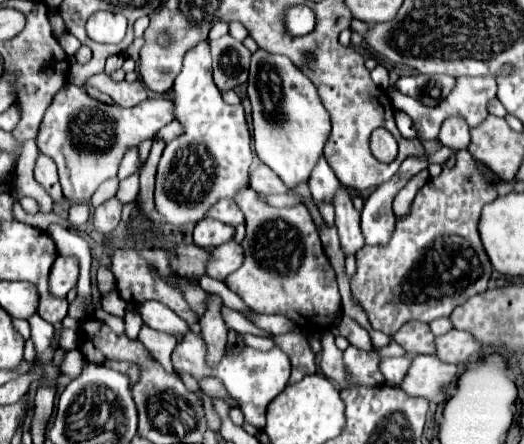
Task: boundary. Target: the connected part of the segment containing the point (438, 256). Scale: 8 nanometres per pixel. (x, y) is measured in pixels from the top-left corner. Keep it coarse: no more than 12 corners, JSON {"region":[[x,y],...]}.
{"region":[[457,152],[357,252],[375,330],[449,316],[487,290],[479,216],[497,184]]}

